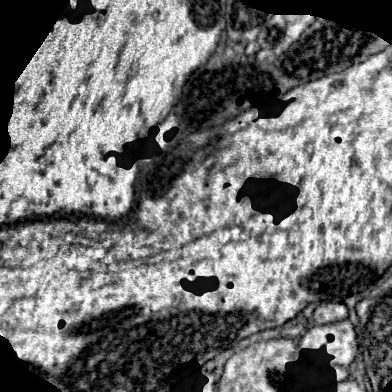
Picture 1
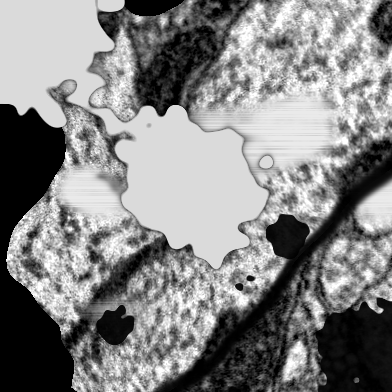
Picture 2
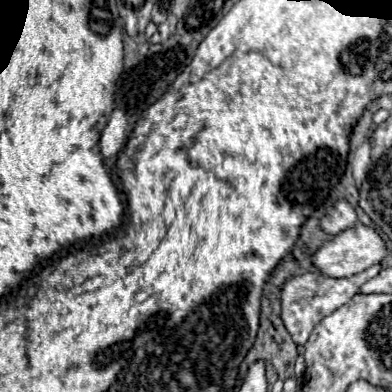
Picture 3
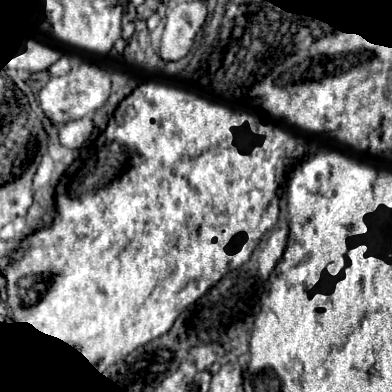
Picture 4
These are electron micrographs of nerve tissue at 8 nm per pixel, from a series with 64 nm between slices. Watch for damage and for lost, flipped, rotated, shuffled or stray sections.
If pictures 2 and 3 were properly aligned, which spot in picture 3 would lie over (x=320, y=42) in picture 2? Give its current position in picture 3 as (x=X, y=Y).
(x=289, y=57)

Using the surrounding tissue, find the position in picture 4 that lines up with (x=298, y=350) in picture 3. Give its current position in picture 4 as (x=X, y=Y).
(x=122, y=43)

